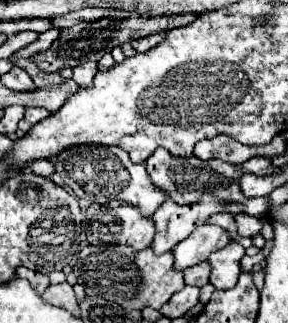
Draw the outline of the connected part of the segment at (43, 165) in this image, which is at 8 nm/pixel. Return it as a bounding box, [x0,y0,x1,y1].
[25,159,55,177]

